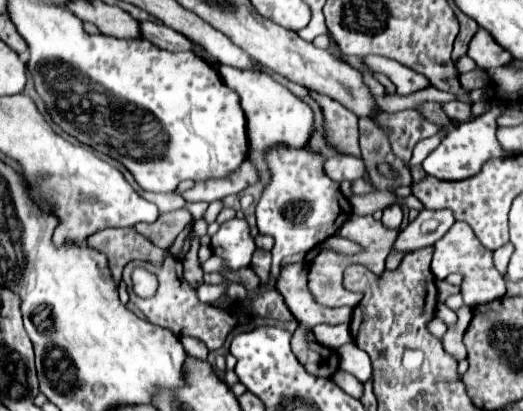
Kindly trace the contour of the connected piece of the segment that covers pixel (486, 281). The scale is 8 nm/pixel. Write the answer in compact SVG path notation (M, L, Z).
M454 223L452 229L438 241L434 243L434 259L432 259L432 273L436 279L446 279L450 273L462 273L462 297L468 307L476 307L480 303L490 303L492 299L500 299L506 293L506 285L502 275L496 271L492 263L492 253L480 245L476 239L472 227L468 223Z

